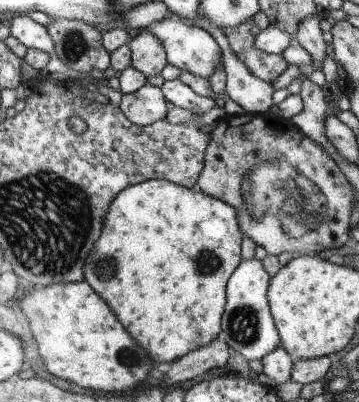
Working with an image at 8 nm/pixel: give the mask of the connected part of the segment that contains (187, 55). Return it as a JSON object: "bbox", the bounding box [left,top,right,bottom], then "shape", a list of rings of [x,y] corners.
{"bbox":[128,16,223,79],"shape":[[[170,16],[168,19],[164,19],[163,21],[157,22],[154,25],[147,27],[144,30],[138,30],[138,31],[128,31],[133,38],[140,32],[140,31],[150,31],[151,33],[154,33],[156,35],[156,38],[160,39],[160,42],[162,42],[162,44],[164,45],[165,50],[167,51],[167,61],[172,65],[175,66],[176,68],[179,68],[181,71],[186,71],[189,72],[190,74],[208,79],[216,72],[216,69],[219,69],[220,66],[223,64],[222,62],[222,53],[220,50],[220,47],[218,47],[218,44],[216,43],[216,40],[214,39],[214,37],[212,35],[210,35],[210,33],[206,30],[204,30],[202,27],[199,27],[198,25],[194,25],[191,24],[190,22],[186,22],[183,21],[182,19],[178,19],[178,18],[172,18],[172,16]]]}

